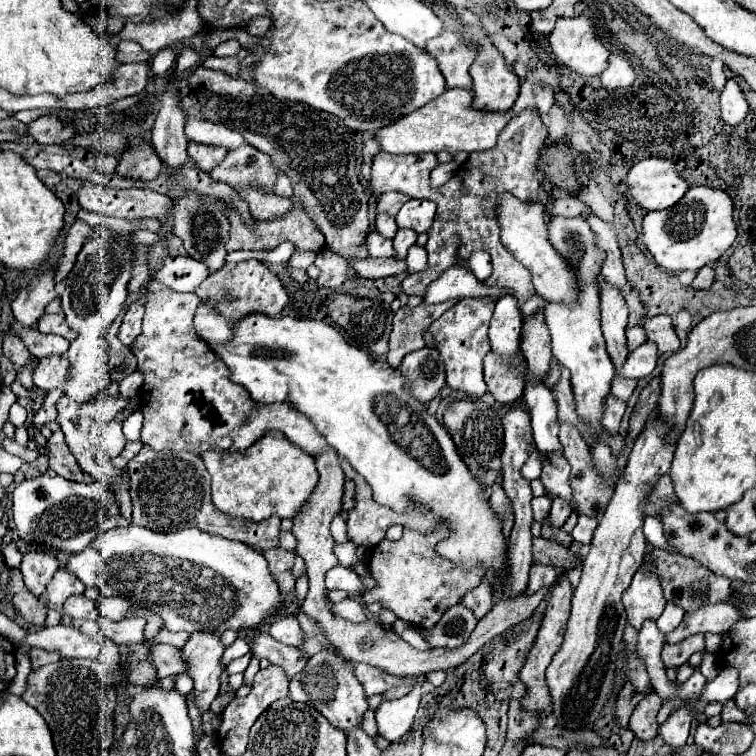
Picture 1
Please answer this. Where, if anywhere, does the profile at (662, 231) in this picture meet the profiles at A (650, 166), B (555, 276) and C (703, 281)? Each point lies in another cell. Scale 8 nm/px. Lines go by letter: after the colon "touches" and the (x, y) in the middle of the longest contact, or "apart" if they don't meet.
A: touches (679, 201)
B: apart
C: touches (705, 265)

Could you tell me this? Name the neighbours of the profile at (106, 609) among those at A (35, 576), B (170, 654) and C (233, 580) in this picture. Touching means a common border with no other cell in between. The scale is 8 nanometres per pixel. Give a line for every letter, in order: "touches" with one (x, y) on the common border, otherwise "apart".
A: apart
B: apart
C: touches (118, 596)

